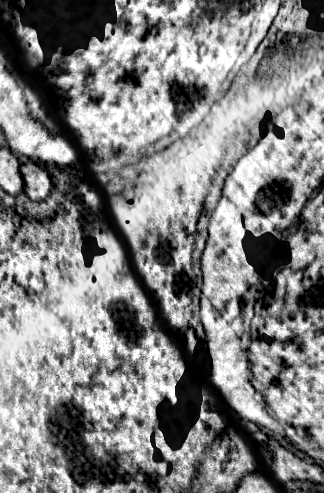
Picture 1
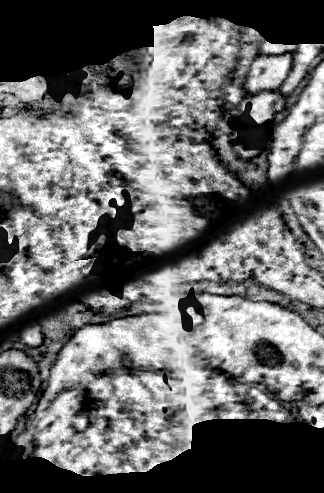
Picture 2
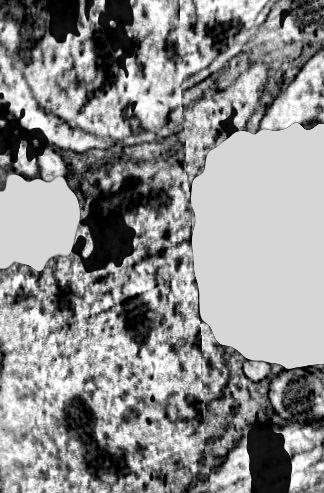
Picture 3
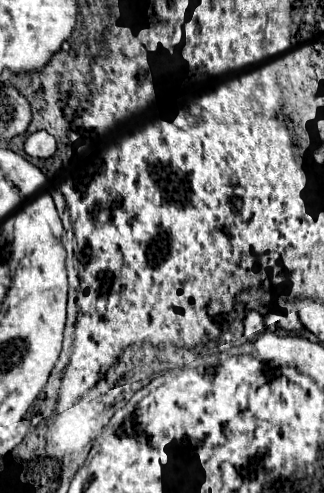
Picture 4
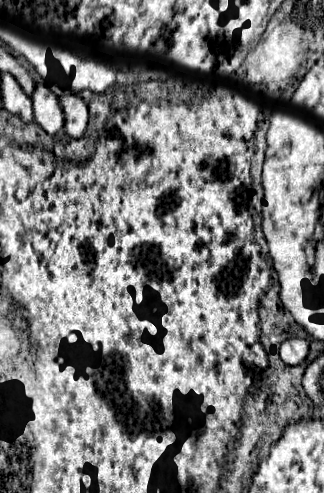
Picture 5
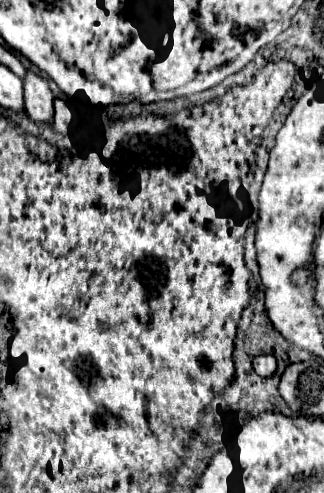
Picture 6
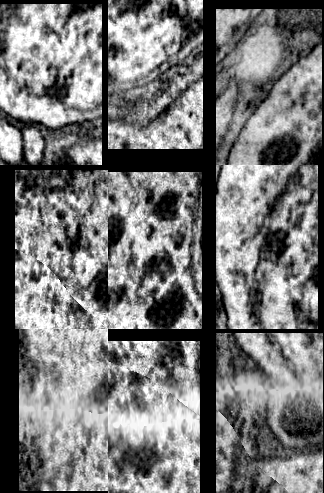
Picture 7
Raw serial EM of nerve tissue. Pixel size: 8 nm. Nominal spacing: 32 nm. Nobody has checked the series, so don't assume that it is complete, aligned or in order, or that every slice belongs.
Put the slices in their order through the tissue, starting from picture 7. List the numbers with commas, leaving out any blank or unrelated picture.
7, 4, 5, 1, 3, 2, 6

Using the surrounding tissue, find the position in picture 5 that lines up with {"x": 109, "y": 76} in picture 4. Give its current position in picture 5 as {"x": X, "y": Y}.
{"x": 229, "y": 428}

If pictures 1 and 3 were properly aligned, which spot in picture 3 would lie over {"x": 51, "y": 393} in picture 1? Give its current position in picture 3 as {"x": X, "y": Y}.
{"x": 62, "y": 388}

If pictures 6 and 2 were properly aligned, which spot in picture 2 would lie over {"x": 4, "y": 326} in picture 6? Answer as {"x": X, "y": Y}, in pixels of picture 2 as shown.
{"x": 33, "y": 109}

